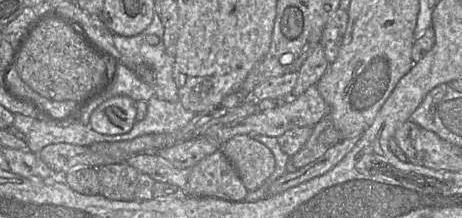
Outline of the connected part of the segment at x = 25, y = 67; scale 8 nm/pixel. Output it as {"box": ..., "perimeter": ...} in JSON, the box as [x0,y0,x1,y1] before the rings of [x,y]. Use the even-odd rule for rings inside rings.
{"box":[16,19,106,101],"perimeter":[[[48,19],[33,31],[19,55],[16,69],[20,78],[44,98],[76,101],[104,81],[106,62],[65,22]]]}

